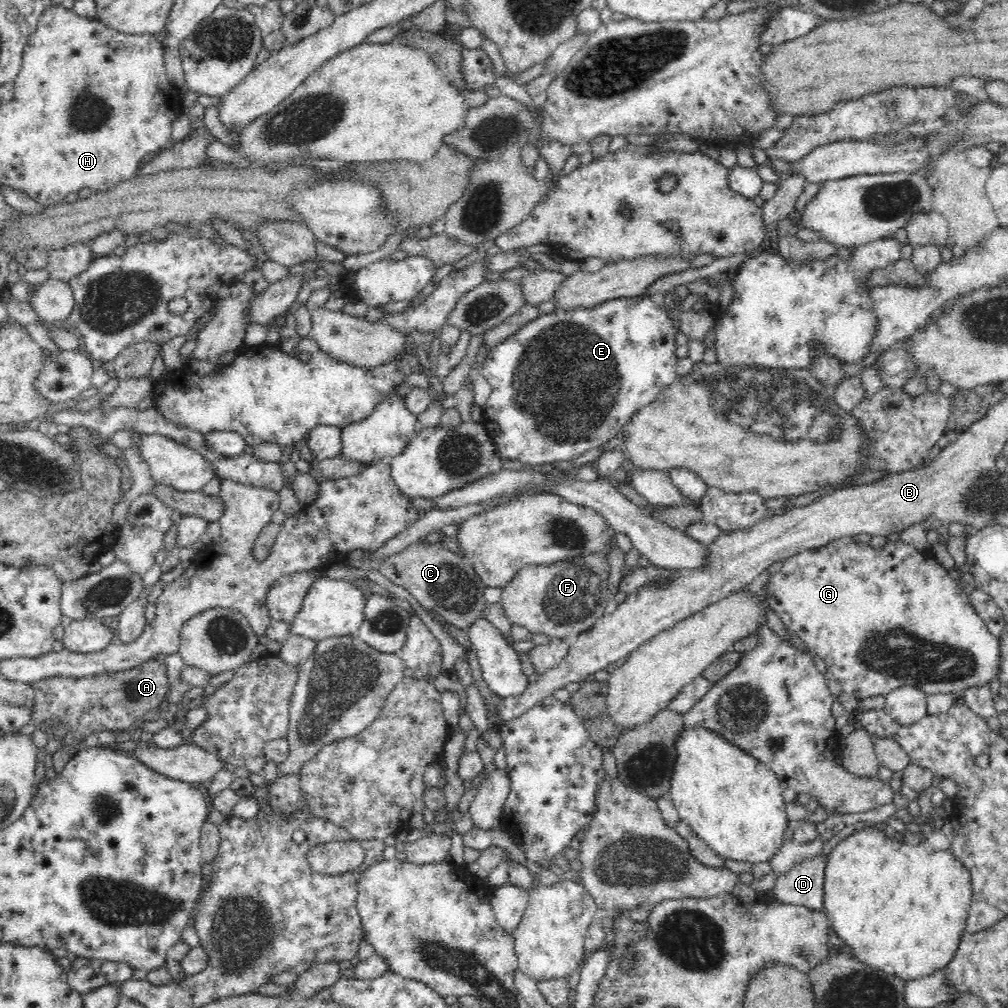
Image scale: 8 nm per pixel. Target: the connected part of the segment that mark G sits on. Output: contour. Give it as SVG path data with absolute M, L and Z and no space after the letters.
M842 537L832 540L825 546L806 550L797 556L782 561L780 572L770 576L764 593L769 594L768 601L771 603L773 614L777 614L783 625L786 625L792 634L796 634L805 646L808 646L811 655L818 654L818 658L824 660L828 675L842 685L844 693L862 700L872 696L886 697L892 690L902 686L912 686L922 690L927 696L930 694L950 694L955 697L964 695L967 689L989 688L994 680L998 680L998 676L1002 672L1002 651L1000 651L998 636L990 633L989 627L986 626L970 602L968 594L965 594L963 587L956 584L956 580L950 578L949 572L938 564L936 558L925 557L924 553L918 552L912 544L904 543L900 539L895 542L888 542L881 548L874 548L870 544L856 542L851 537Z

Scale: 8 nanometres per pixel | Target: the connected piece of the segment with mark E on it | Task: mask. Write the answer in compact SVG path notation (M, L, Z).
M649 295L622 297L614 300L602 302L592 307L574 307L570 309L555 309L552 313L542 314L538 320L526 323L512 336L504 339L497 346L488 350L488 354L482 364L481 374L488 380L492 387L492 392L486 401L486 408L482 414L480 423L486 428L489 437L495 444L495 449L502 460L512 460L520 462L524 466L548 466L548 464L558 464L572 460L591 448L600 448L614 436L622 434L624 428L632 422L634 416L652 404L661 394L662 390L668 388L679 374L677 373L677 360L675 342L676 333L671 319L668 317L667 307L655 305Z

